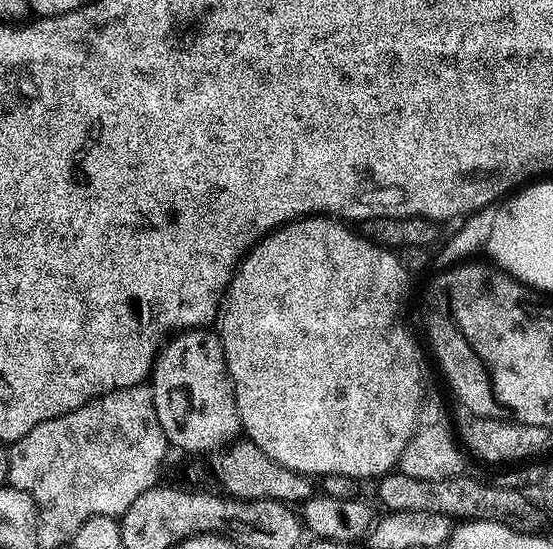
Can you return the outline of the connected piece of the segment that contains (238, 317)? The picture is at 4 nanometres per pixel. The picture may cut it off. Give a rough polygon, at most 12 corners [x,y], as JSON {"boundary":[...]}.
{"boundary":[[331,217],[244,255],[239,426],[304,477],[388,474],[425,398],[402,258]]}

